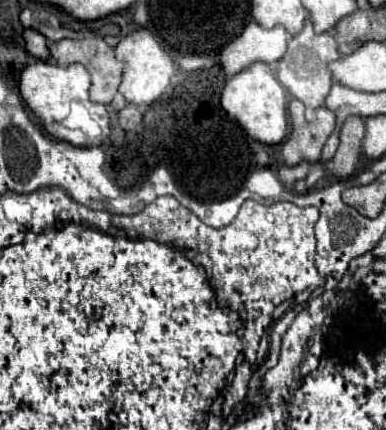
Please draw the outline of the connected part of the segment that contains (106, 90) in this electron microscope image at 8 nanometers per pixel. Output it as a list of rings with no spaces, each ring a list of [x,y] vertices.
[[[60,39],[48,43],[50,55],[58,65],[82,63],[90,77],[92,103],[110,103],[120,87],[122,63],[112,55],[112,47],[102,39]]]

